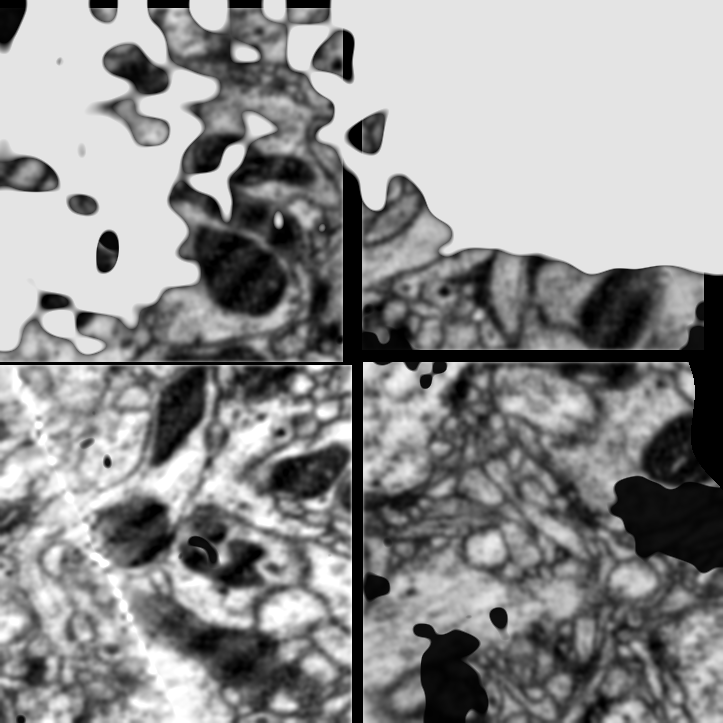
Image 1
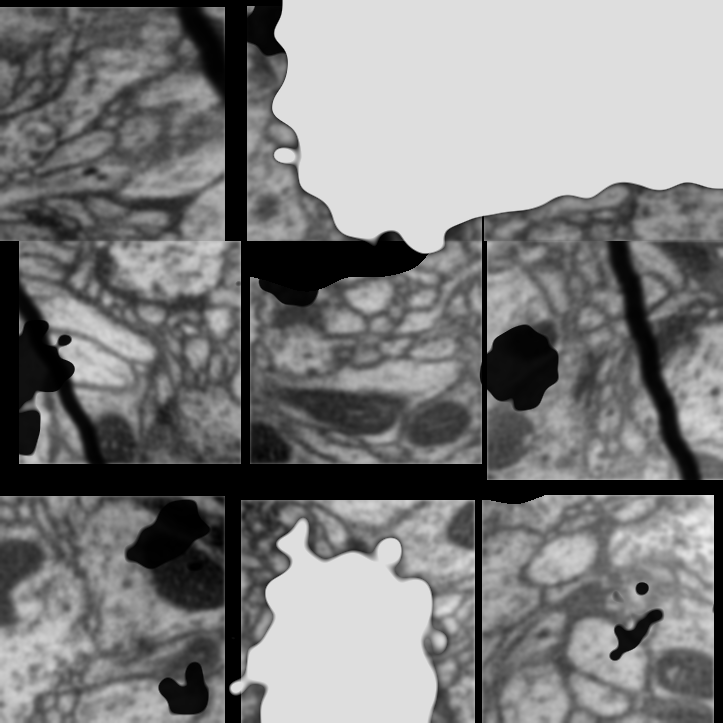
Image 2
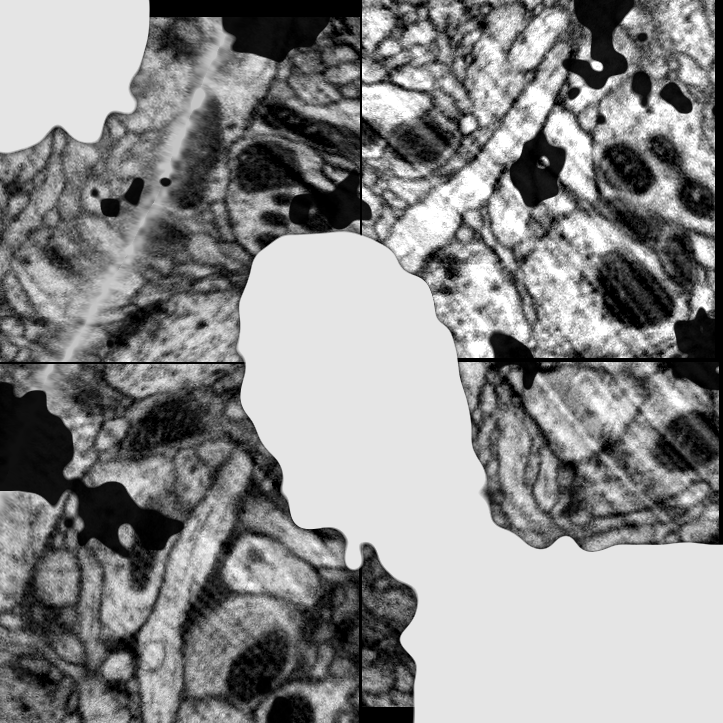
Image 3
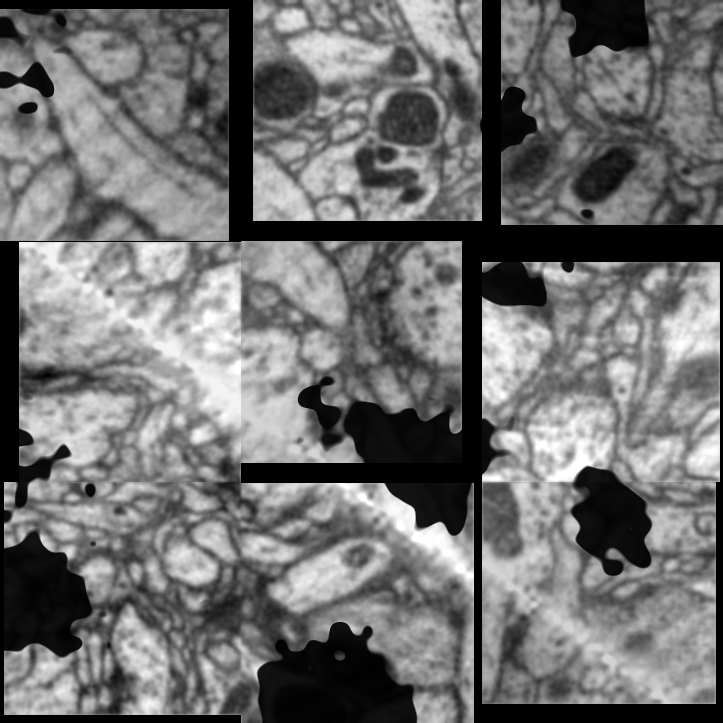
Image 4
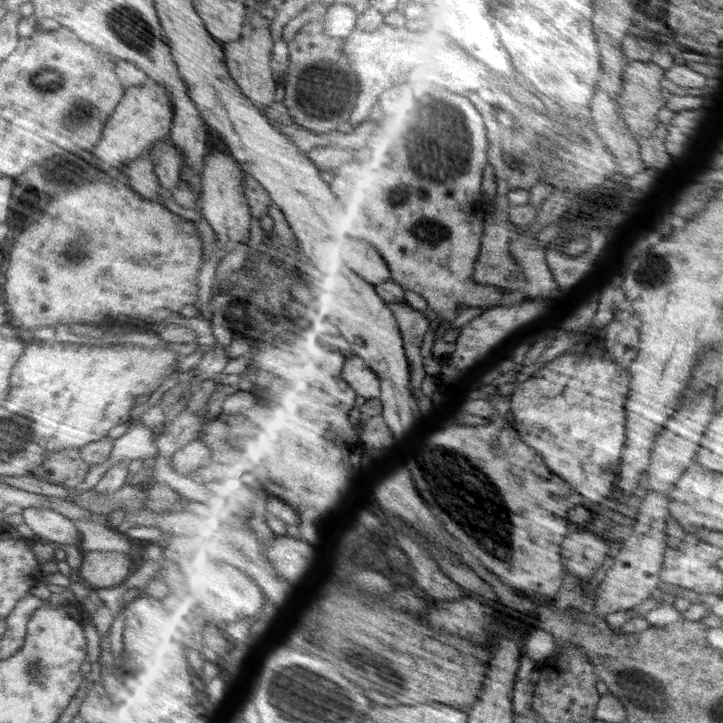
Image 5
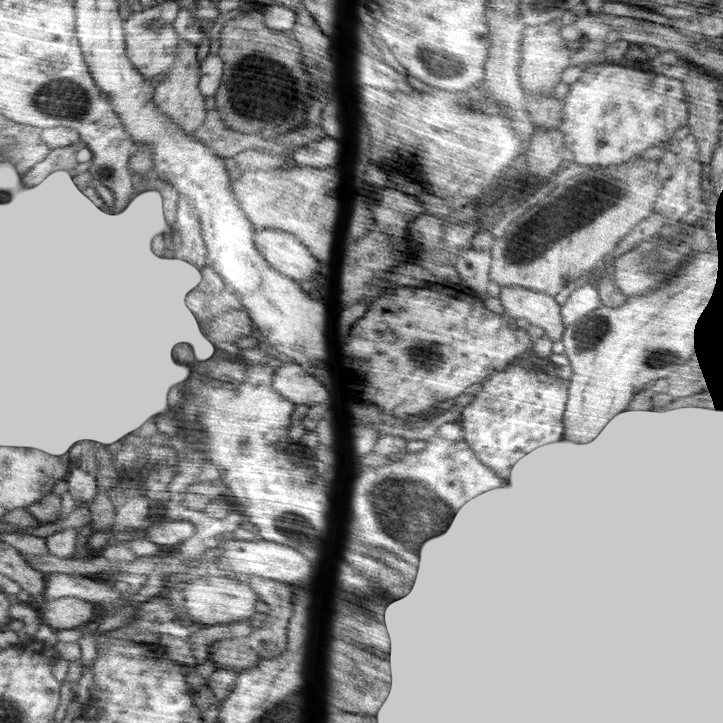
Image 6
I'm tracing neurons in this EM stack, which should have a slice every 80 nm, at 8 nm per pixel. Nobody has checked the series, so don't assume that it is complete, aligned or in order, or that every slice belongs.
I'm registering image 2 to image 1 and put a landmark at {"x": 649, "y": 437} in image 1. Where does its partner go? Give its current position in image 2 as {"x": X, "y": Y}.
{"x": 451, "y": 510}

